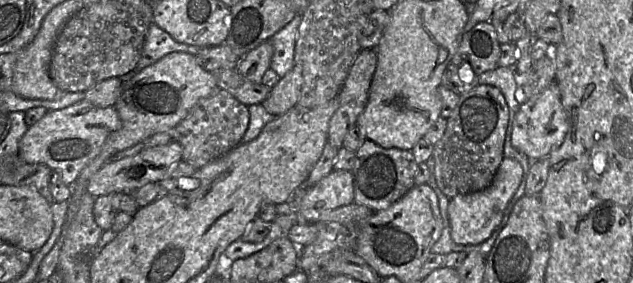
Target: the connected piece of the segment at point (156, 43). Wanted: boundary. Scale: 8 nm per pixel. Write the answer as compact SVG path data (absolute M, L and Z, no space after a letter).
M154 22L150 25L136 67L120 77L123 81L129 80L145 67L160 60L172 52L187 52L196 55L207 47L193 46L175 41L167 32L159 28Z

